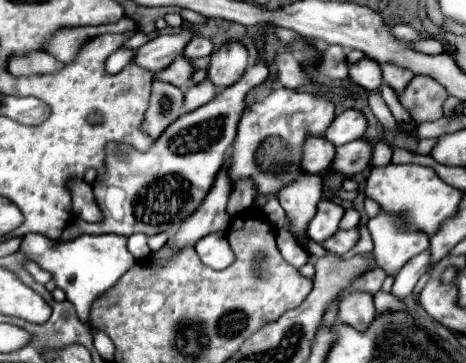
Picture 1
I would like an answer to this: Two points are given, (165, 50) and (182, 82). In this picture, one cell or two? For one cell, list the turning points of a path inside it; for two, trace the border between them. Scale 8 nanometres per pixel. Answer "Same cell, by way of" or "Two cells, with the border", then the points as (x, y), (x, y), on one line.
Two cells, with the border (151, 73), (163, 70), (164, 68), (166, 68), (166, 66), (169, 66), (176, 58), (182, 56)

